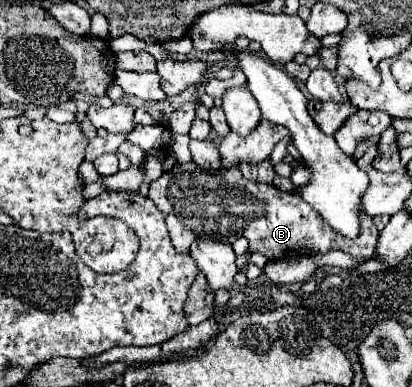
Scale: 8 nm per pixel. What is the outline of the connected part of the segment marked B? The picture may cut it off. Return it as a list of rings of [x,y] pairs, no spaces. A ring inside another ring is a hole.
[[[193,161],[183,163],[183,165],[175,165],[169,173],[163,173],[157,181],[153,181],[149,185],[149,199],[165,215],[171,243],[177,249],[177,253],[181,253],[181,255],[189,255],[189,247],[197,239],[235,243],[239,237],[247,237],[249,251],[265,255],[267,263],[277,261],[277,259],[285,259],[285,257],[325,255],[333,249],[343,251],[343,253],[351,255],[353,259],[369,259],[369,257],[373,257],[373,249],[375,249],[377,235],[379,235],[379,231],[373,225],[373,219],[369,215],[361,213],[361,233],[359,233],[359,237],[349,241],[347,237],[333,233],[333,229],[329,229],[329,225],[325,225],[325,221],[321,221],[321,215],[303,197],[297,197],[295,189],[293,191],[279,191],[275,185],[249,181],[249,179],[241,177],[239,169],[205,171],[199,165],[195,165]]]

